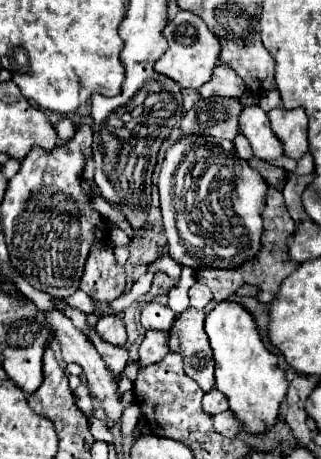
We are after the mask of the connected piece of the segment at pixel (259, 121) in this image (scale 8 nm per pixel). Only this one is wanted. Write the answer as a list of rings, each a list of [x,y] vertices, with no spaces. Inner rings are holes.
[[[246,106],[240,112],[240,130],[248,138],[256,158],[270,160],[284,154],[282,144],[270,130],[268,116],[260,106]]]

